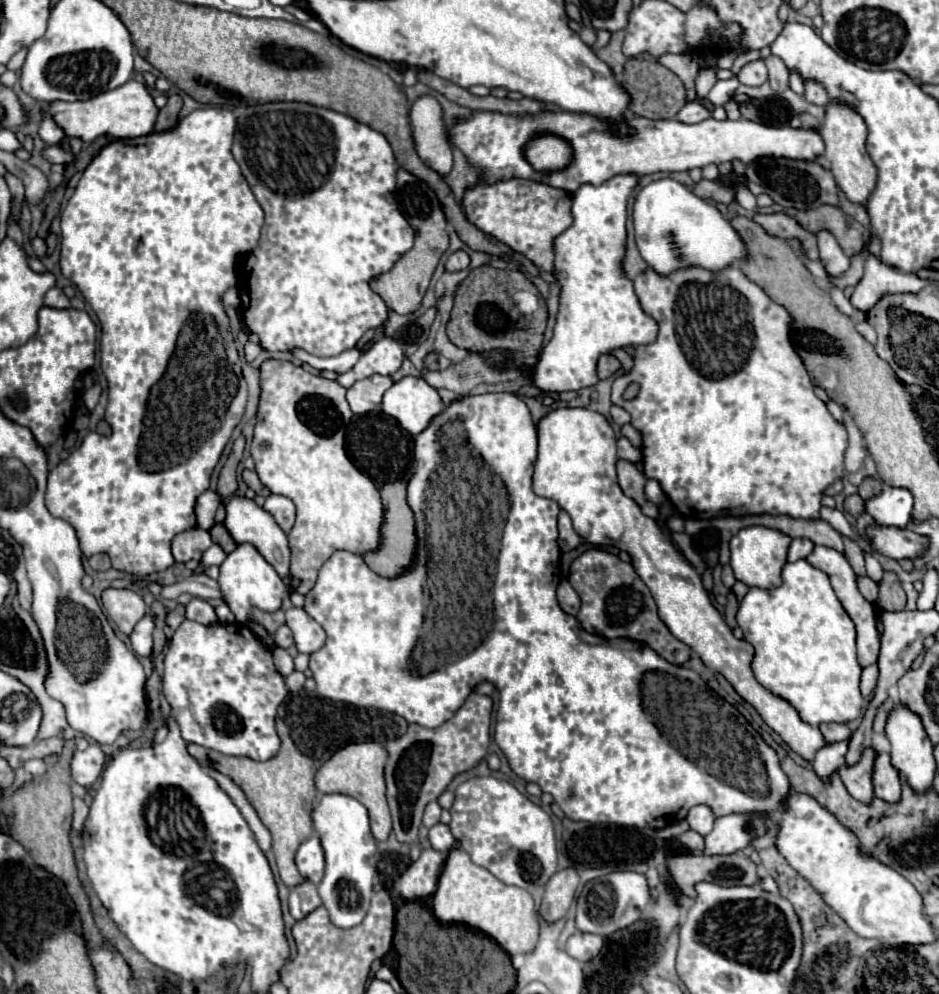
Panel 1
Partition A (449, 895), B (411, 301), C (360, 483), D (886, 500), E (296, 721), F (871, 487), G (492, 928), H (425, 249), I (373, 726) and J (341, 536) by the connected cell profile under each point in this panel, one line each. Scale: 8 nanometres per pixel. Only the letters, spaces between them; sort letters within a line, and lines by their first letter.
A G
B H
C J
D
E I
F

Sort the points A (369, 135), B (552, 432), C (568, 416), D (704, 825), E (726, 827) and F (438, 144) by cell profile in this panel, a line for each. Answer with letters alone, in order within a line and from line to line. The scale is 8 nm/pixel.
A
B C
D
E
F

